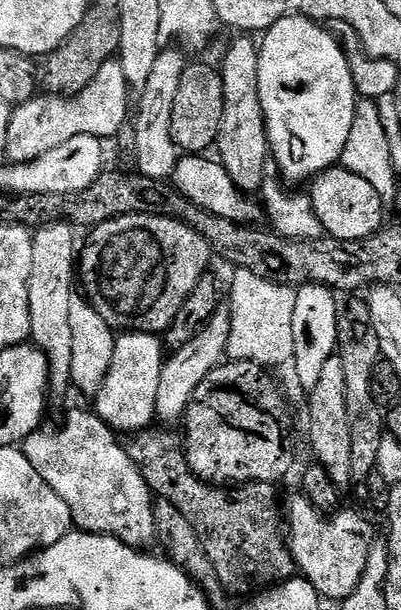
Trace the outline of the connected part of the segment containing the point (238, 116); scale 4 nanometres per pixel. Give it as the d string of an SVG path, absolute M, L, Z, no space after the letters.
M250 36L236 37L223 59L223 65L219 67L224 105L214 146L220 163L226 166L233 183L257 181L262 184L267 175L265 161L268 162L269 152L264 117L258 101L257 76L253 74L253 63L257 60L259 49Z

